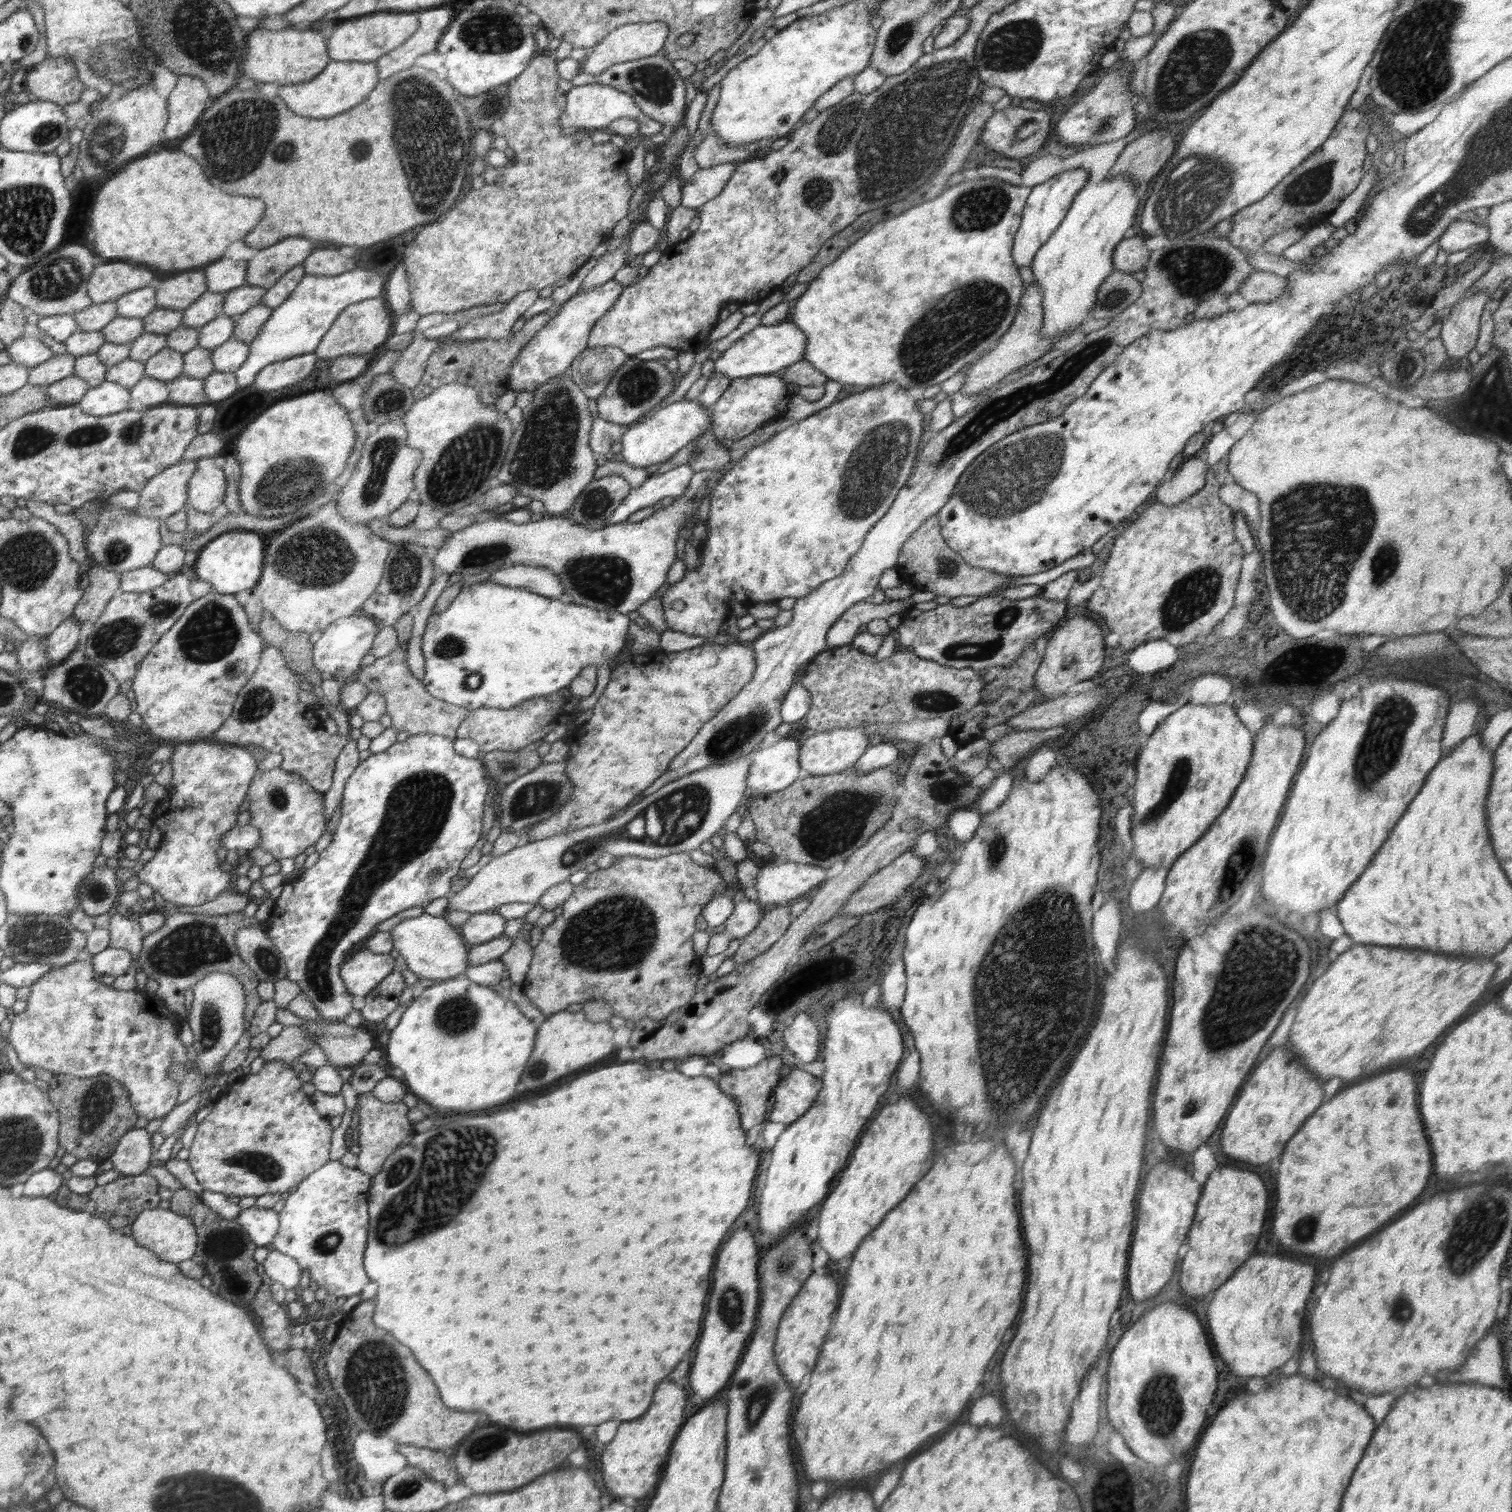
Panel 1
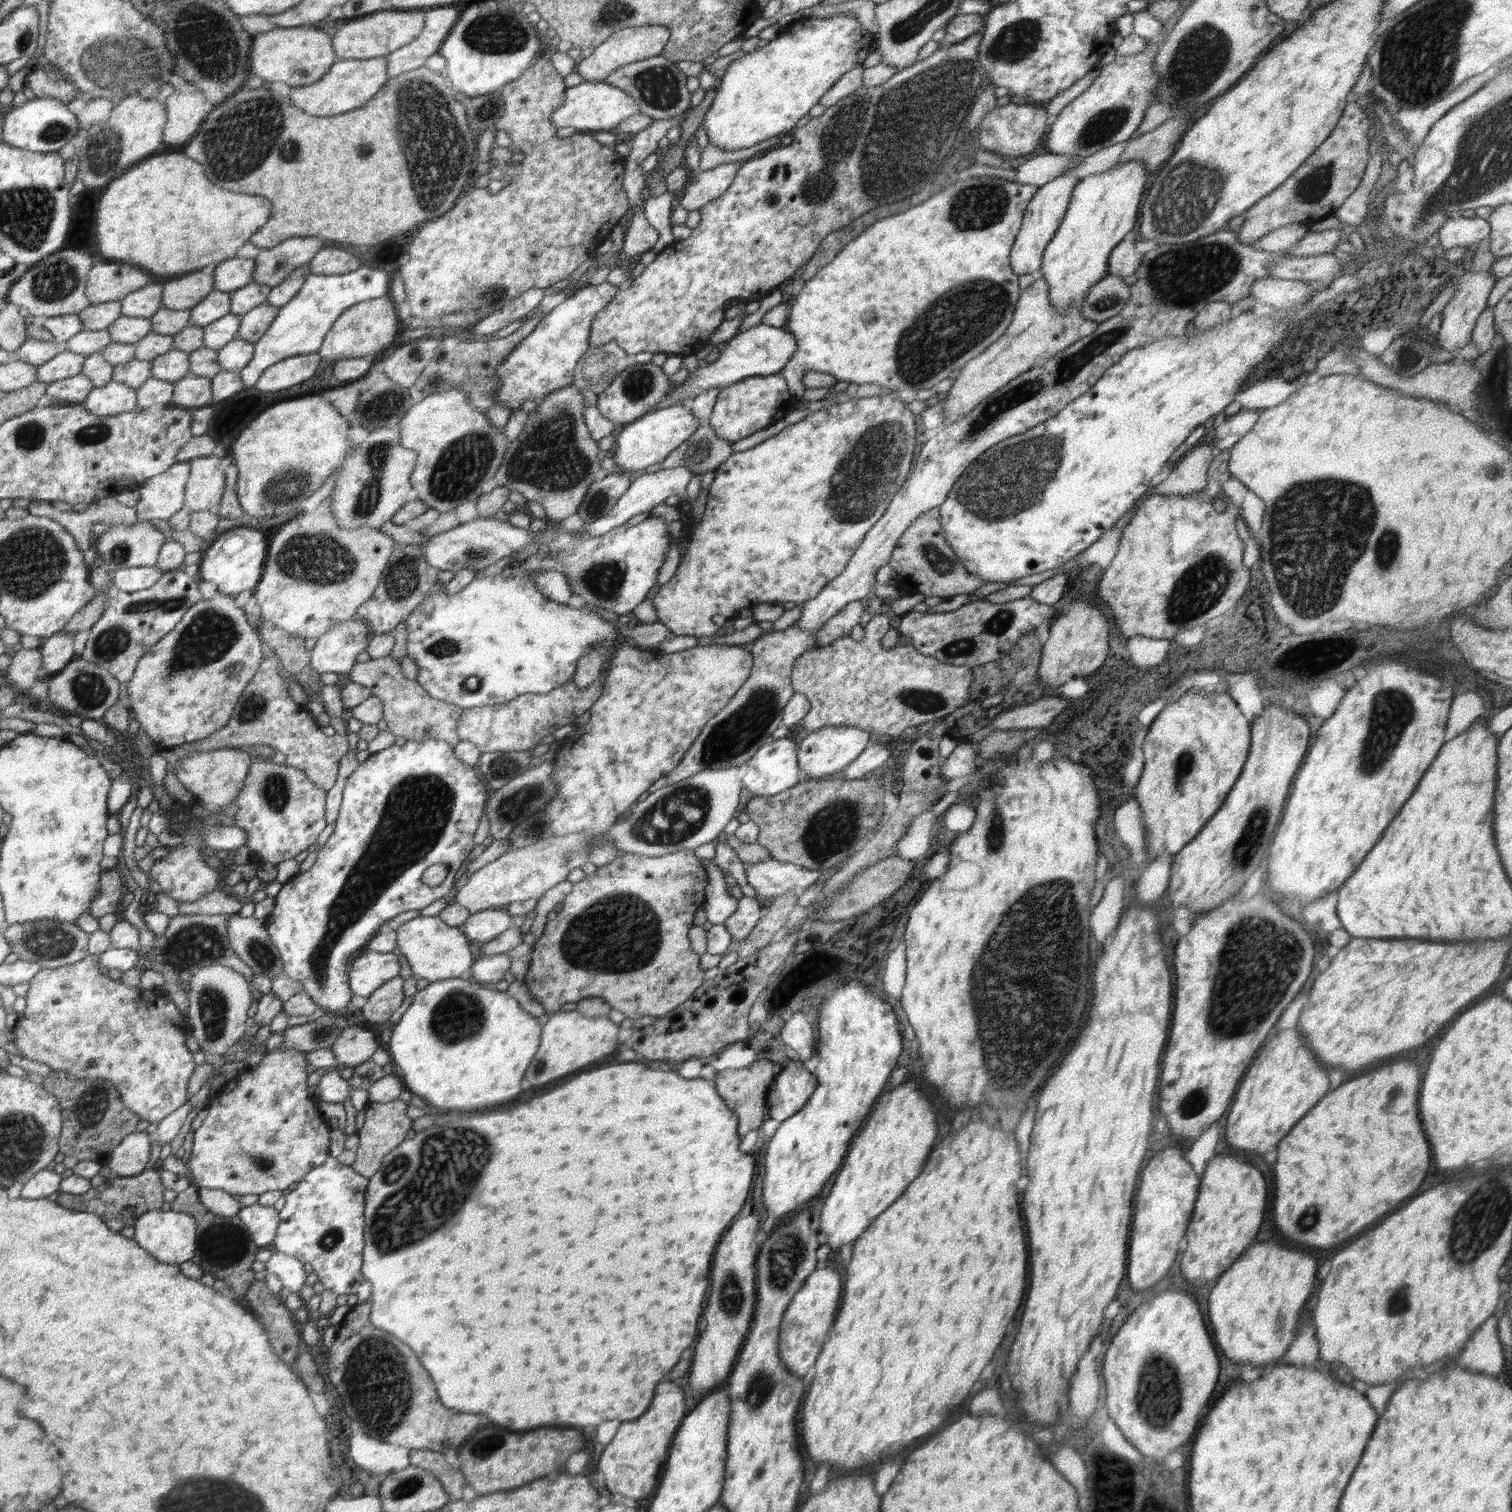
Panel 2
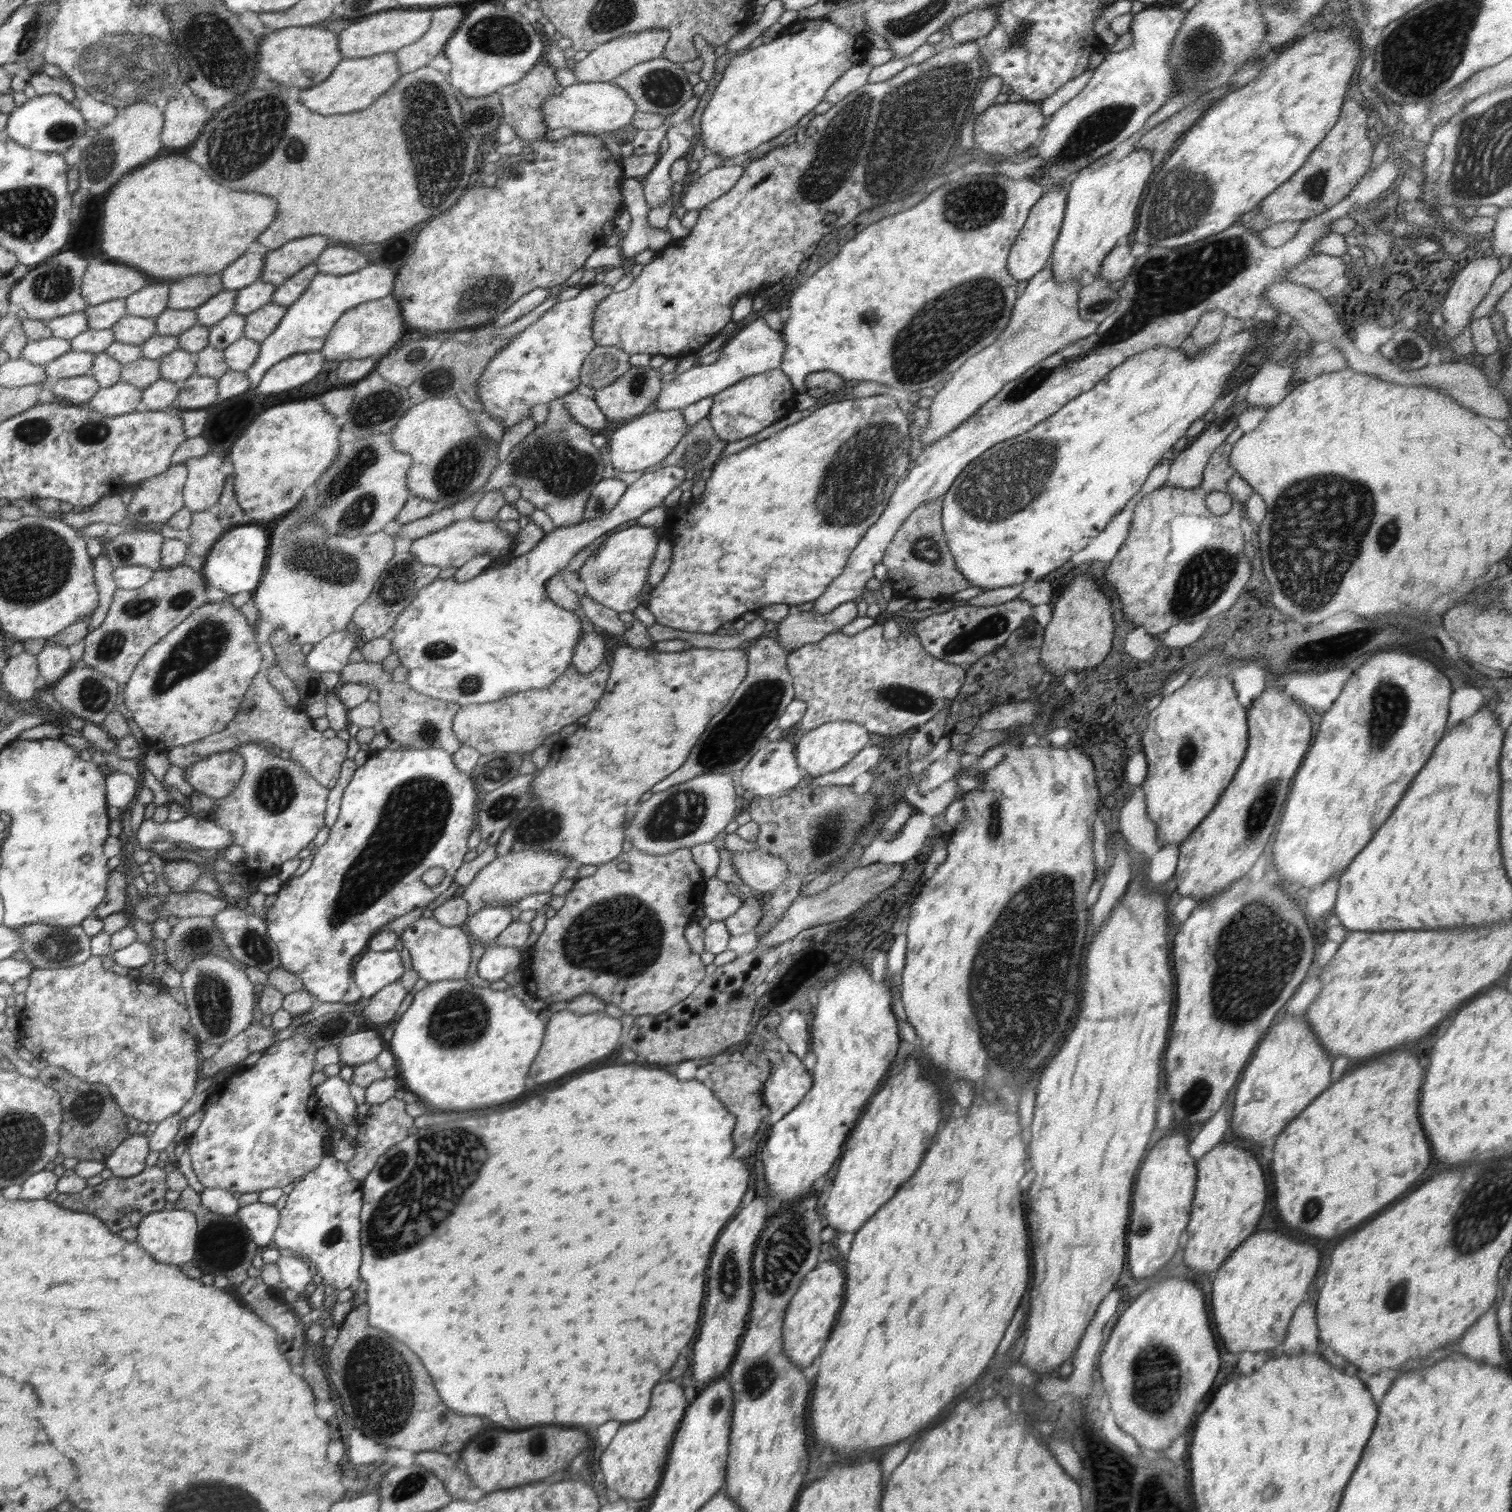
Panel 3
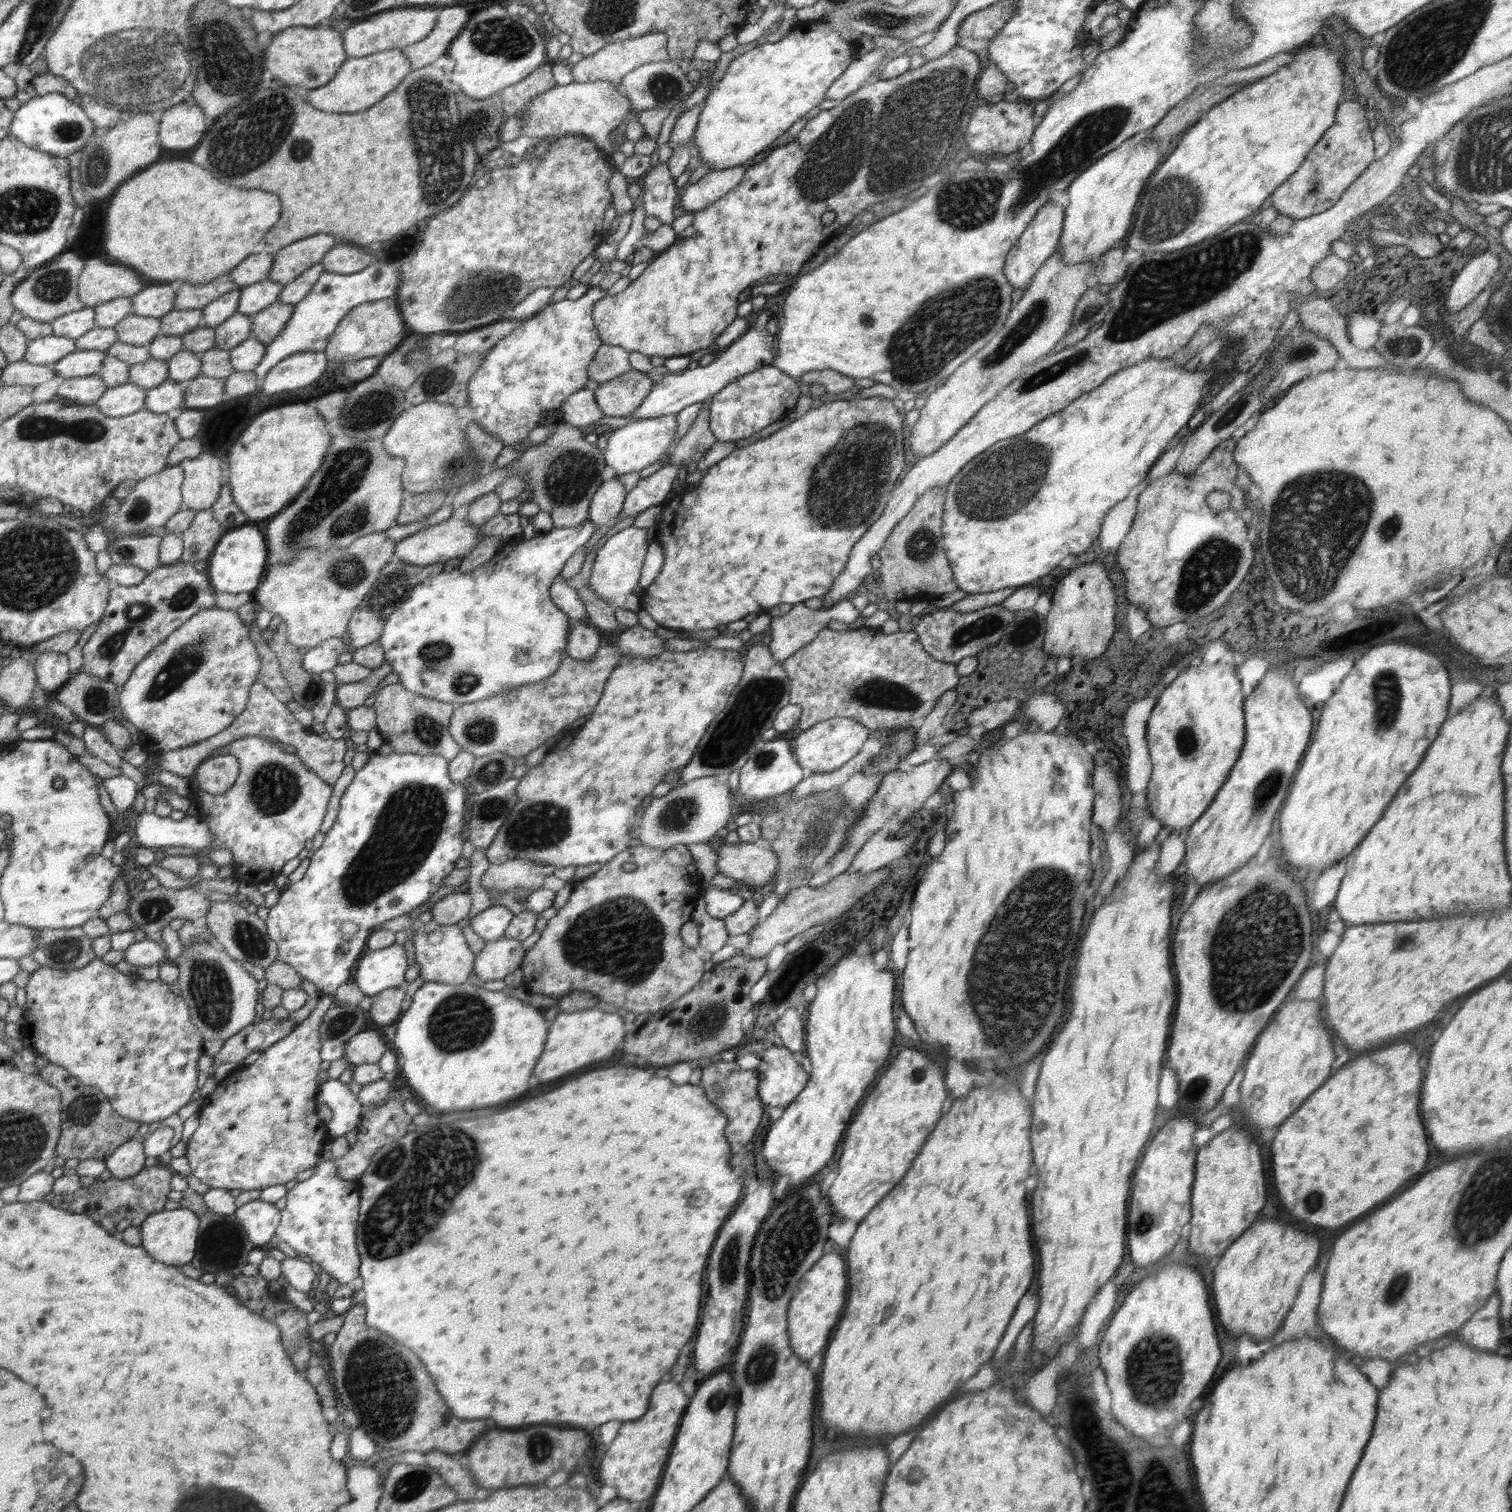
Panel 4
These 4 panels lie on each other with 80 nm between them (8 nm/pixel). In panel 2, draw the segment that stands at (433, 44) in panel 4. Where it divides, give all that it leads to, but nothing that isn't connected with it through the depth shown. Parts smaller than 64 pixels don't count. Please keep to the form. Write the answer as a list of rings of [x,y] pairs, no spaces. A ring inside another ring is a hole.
[[[452,6],[430,8],[425,14],[423,29],[410,44],[385,55],[388,64],[388,79],[405,72],[424,67],[424,61],[446,40],[448,33],[458,22],[458,10]]]

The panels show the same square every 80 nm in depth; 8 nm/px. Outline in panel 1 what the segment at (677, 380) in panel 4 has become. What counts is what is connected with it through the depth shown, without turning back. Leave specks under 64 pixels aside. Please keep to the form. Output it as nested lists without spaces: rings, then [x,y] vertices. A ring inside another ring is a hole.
[[[790,318],[772,326],[759,325],[723,352],[722,356],[714,361],[714,370],[707,377],[710,380],[714,375],[720,375],[736,380],[754,375],[778,374],[783,368],[803,360],[806,343],[804,331],[800,330]]]

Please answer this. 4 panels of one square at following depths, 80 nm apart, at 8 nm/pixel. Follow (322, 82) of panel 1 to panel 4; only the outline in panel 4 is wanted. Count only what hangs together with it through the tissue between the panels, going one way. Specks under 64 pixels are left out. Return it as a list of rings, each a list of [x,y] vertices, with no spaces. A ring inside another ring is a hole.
[[[400,48],[384,50],[367,57],[348,57],[331,82],[321,88],[311,89],[304,98],[312,107],[323,112],[356,113],[371,109],[383,101],[411,72],[412,64]]]

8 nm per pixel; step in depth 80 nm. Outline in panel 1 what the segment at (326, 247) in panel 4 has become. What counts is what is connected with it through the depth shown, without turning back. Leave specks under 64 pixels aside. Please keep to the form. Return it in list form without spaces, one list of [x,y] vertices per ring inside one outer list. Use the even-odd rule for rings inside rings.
[[[285,238],[276,245],[269,246],[265,249],[260,249],[260,252],[252,258],[248,265],[246,285],[261,286],[269,289],[274,286],[274,283],[283,275],[294,268],[294,266],[302,265],[308,257],[311,256],[316,246],[314,242],[306,240],[306,238]]]

